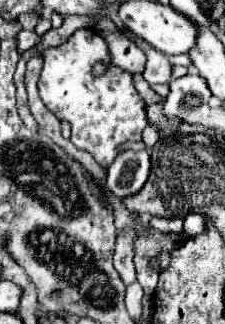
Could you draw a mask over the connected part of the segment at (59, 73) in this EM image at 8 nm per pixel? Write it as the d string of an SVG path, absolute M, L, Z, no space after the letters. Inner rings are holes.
M90 28L76 30L64 44L56 48L44 48L40 52L42 70L38 80L38 94L46 108L56 114L56 118L70 122L72 144L86 150L94 160L108 168L116 158L118 146L126 140L142 140L142 130L146 128L146 104L134 88L132 74L118 68L106 52L106 42ZM104 62L108 68L104 74L94 74L94 64Z

